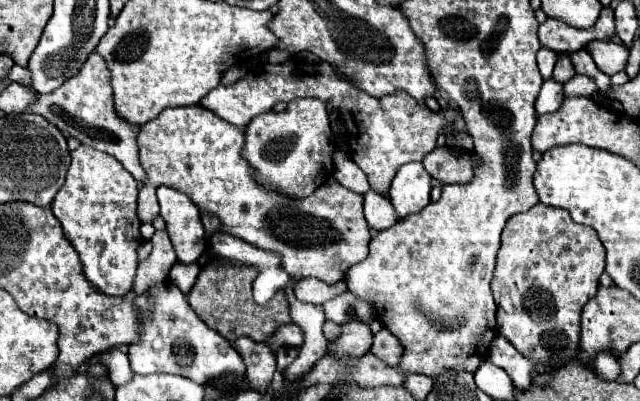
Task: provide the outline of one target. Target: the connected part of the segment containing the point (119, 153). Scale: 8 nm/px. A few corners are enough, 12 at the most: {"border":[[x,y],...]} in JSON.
{"border":[[97,51],[31,111],[139,183],[139,125],[117,115]]}

